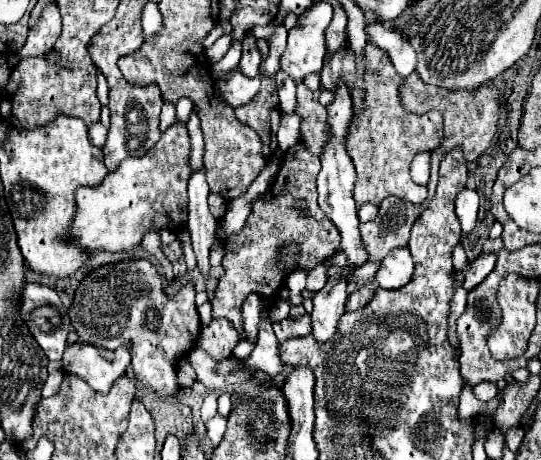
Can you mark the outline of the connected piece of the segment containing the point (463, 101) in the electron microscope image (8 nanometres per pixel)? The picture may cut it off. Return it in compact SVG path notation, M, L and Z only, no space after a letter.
M412 72L400 86L400 94L402 94L402 102L404 102L406 110L410 110L410 112L438 110L444 116L444 142L440 144L440 148L432 150L432 168L430 168L432 172L430 172L428 192L436 190L438 166L448 150L460 148L464 152L467 162L474 162L478 156L482 156L488 150L490 140L496 132L496 124L498 124L498 90L494 84L488 82L484 86L476 88L476 92L468 92L468 90L452 92L452 90L436 88L432 84L424 84L420 80L420 76L416 76L416 72Z

